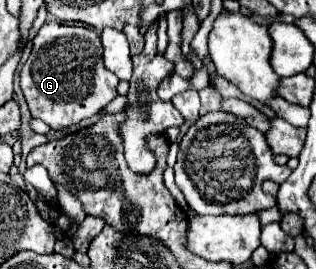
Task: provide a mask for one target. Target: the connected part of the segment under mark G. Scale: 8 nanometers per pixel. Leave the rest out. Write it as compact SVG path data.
M46 22L32 42L34 48L20 72L20 88L34 118L46 122L54 132L66 130L114 100L120 80L102 64L102 44L96 30Z

